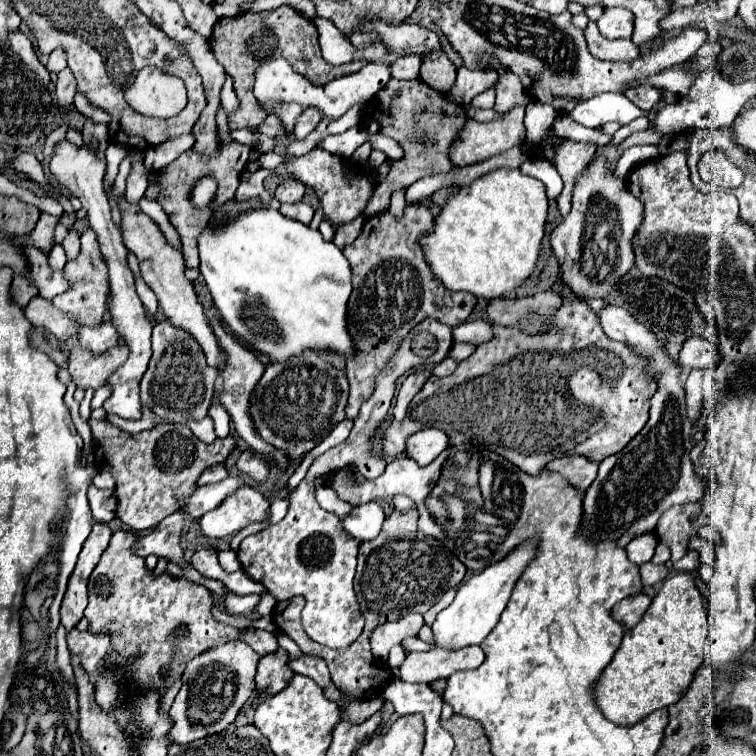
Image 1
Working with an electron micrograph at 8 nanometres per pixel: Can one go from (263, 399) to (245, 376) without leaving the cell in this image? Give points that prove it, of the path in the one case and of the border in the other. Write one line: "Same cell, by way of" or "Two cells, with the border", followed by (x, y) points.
Two cells, with the border (266, 361), (265, 372), (259, 379), (258, 384), (256, 384), (256, 387), (253, 391), (253, 395), (250, 396), (249, 411), (254, 425)

